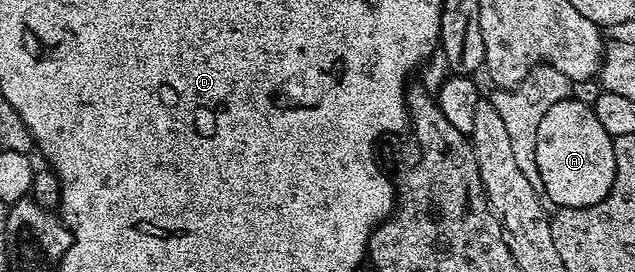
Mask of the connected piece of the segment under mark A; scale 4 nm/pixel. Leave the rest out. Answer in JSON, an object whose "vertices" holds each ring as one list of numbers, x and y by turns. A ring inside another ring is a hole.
{"vertices":[[568,99,549,107,545,111,545,119,541,119,541,127,537,127,537,143,535,158,539,172,538,184,541,193,559,209,580,209,601,203,609,195,615,178,615,143,613,138,601,127,594,108,583,101]]}

